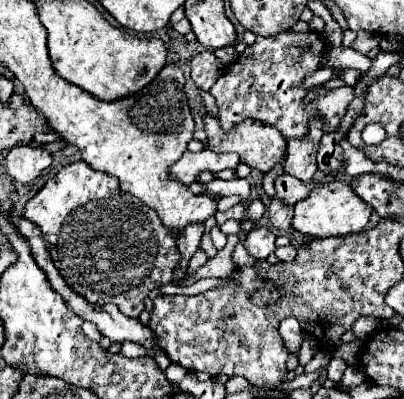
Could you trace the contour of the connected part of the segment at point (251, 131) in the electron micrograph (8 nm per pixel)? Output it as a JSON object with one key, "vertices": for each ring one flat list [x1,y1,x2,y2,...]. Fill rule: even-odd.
{"vertices":[[205,112,203,124,205,124,205,132,207,132,207,148,209,150,213,150,213,152,237,152,241,156,243,164,249,164,251,168,257,168,261,172,271,170,285,152,285,138,279,134,277,128,273,128,261,120,247,118,247,120,239,122,237,126,233,126,231,130,223,130,219,118]]}

